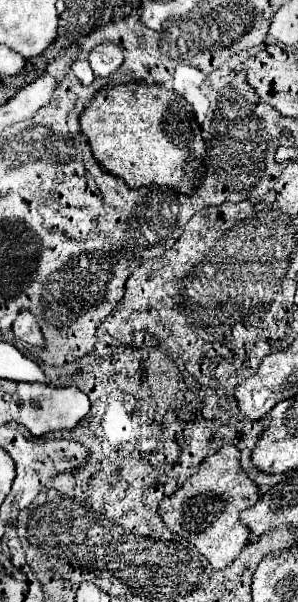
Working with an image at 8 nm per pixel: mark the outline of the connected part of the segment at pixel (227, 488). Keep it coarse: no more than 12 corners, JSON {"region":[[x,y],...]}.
{"region":[[224,444],[160,502],[222,570],[246,548],[258,484]]}

